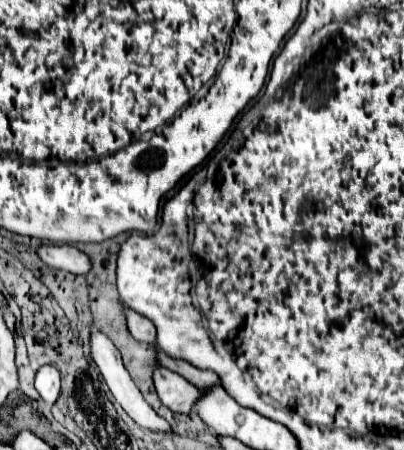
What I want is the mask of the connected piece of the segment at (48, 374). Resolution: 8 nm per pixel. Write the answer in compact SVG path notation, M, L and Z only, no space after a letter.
M42 365L36 373L36 391L40 397L48 403L54 405L58 395L60 395L60 373L52 365Z

